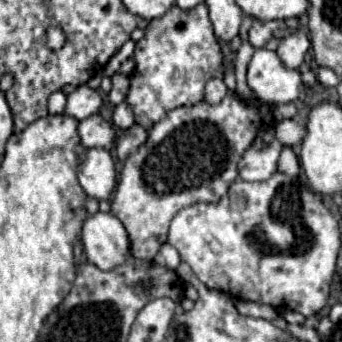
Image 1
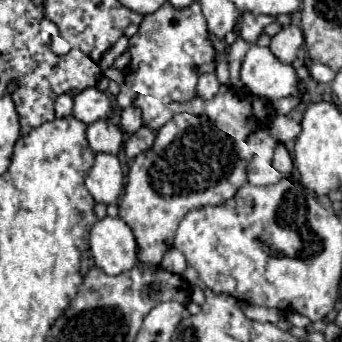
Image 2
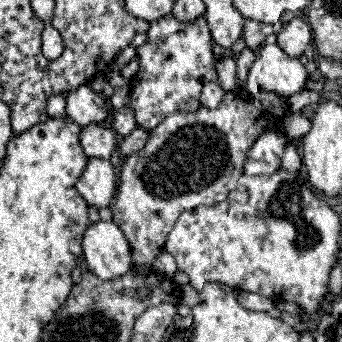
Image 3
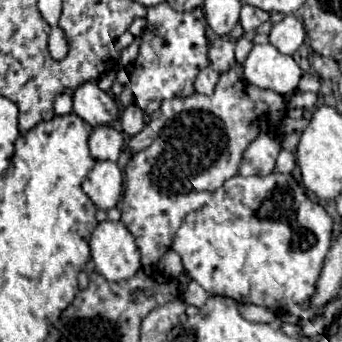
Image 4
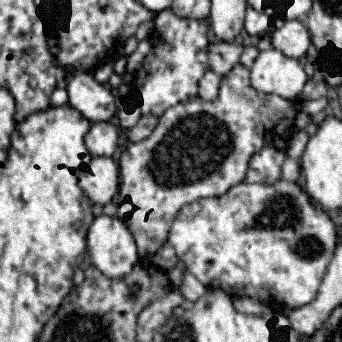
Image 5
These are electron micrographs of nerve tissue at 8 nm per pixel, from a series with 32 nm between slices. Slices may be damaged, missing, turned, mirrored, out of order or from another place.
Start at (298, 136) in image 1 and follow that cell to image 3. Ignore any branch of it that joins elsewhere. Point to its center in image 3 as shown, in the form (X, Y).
(294, 126)

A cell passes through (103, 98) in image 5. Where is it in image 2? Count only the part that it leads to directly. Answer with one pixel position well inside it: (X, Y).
(91, 105)

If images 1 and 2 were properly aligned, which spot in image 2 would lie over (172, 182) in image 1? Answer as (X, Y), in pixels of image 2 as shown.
(179, 186)

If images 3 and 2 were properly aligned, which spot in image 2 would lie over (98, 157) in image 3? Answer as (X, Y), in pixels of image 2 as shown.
(106, 154)

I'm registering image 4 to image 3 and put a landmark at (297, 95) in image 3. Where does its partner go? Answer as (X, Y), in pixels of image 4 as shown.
(291, 96)

